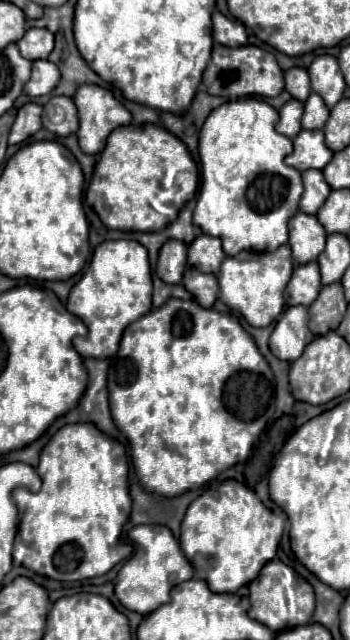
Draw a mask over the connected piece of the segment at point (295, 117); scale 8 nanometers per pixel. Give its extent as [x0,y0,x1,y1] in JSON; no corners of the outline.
[275,99,303,139]

